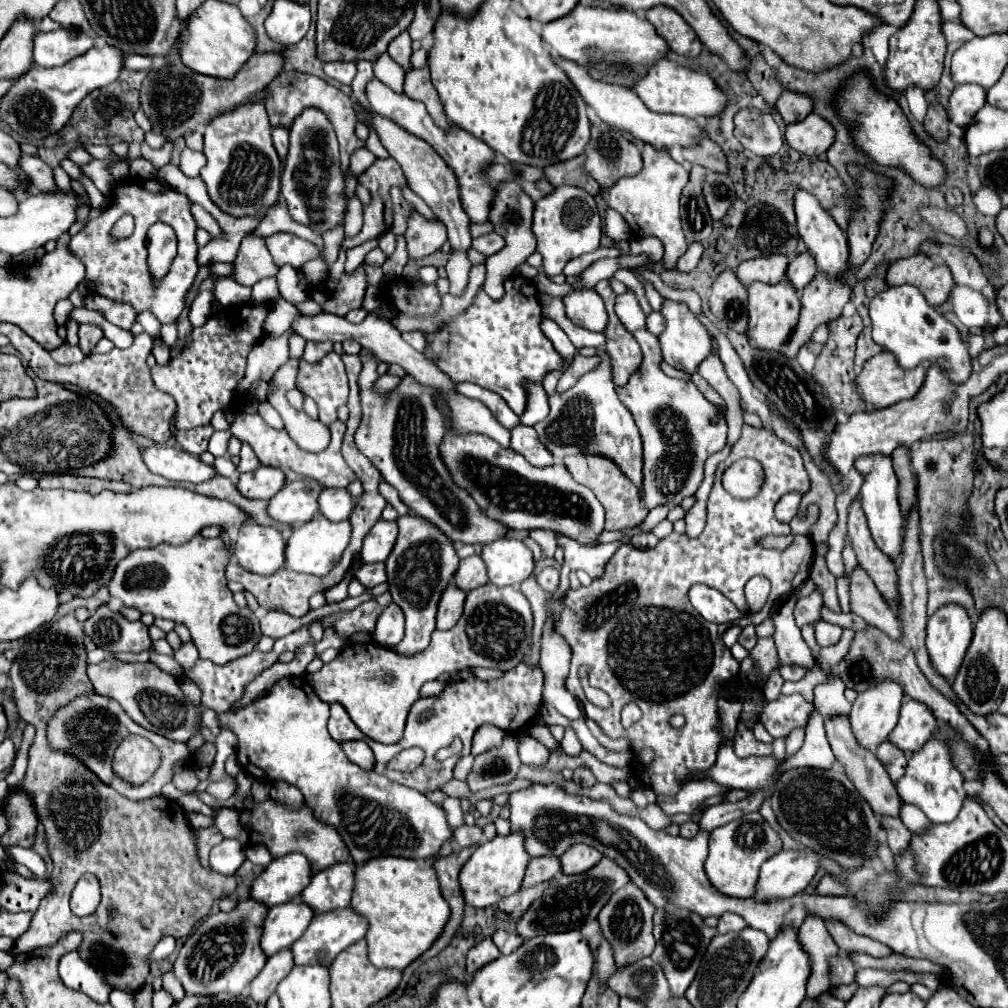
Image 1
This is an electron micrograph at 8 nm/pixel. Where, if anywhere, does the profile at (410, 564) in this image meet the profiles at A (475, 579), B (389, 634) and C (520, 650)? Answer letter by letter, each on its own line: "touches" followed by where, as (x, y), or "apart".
A: touches (455, 571)
B: touches (404, 622)
C: touches (416, 652)

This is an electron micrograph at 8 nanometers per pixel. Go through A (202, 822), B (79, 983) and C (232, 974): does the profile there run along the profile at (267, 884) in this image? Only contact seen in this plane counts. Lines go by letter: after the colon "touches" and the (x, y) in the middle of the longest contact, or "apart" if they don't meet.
A: apart
B: apart
C: touches (259, 901)

